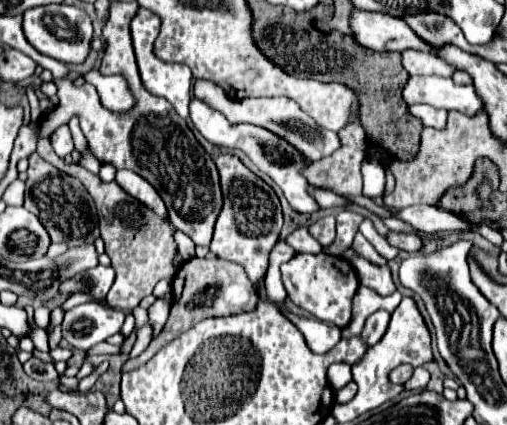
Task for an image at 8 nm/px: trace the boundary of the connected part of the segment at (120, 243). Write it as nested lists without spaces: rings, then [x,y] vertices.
[[[49,139],[37,141],[37,153],[45,161],[55,165],[59,171],[77,177],[85,185],[89,195],[93,197],[97,215],[99,215],[101,239],[105,241],[105,253],[109,255],[111,267],[117,273],[117,279],[107,293],[107,303],[125,313],[133,311],[143,297],[151,295],[157,281],[175,276],[175,266],[171,263],[175,249],[177,249],[177,245],[173,241],[175,227],[171,223],[159,219],[153,211],[149,211],[145,205],[141,205],[133,197],[129,197],[115,181],[105,183],[99,179],[99,175],[93,175],[85,167],[75,165],[75,163],[65,163],[65,159],[55,155]]]

